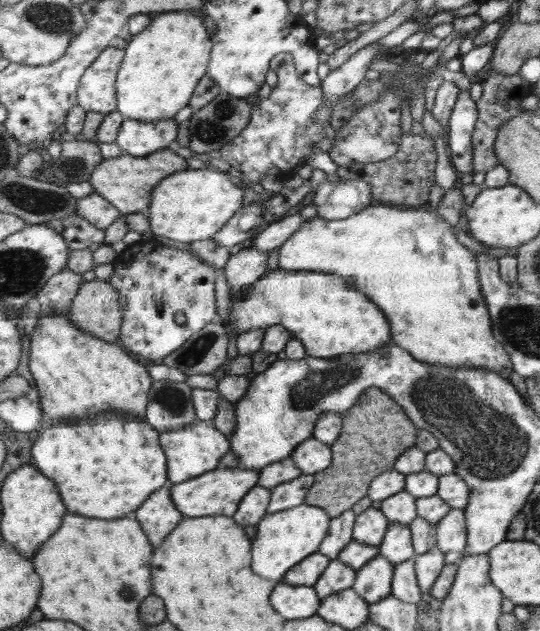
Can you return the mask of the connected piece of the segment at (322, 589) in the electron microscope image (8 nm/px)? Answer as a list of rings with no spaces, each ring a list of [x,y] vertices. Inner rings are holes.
[[[332,560],[316,581],[314,588],[321,597],[328,598],[340,591],[350,589],[356,577],[358,577],[356,569],[340,561]]]

